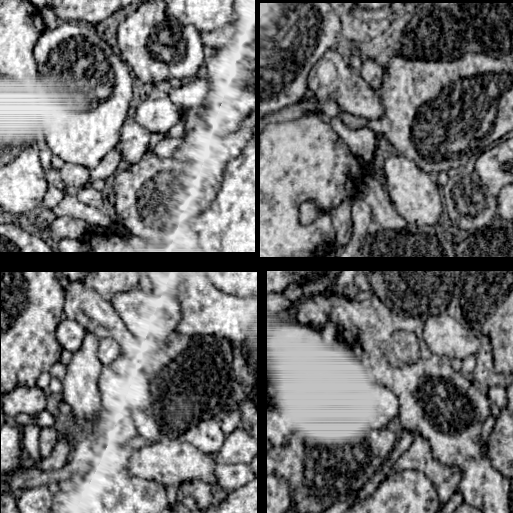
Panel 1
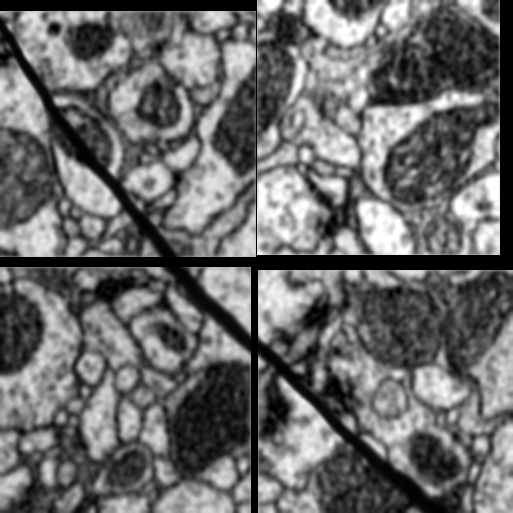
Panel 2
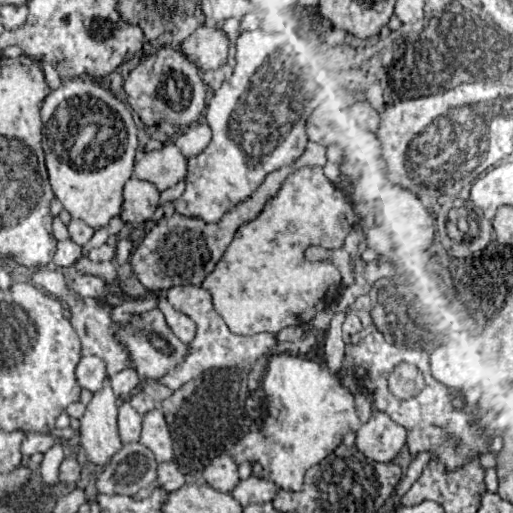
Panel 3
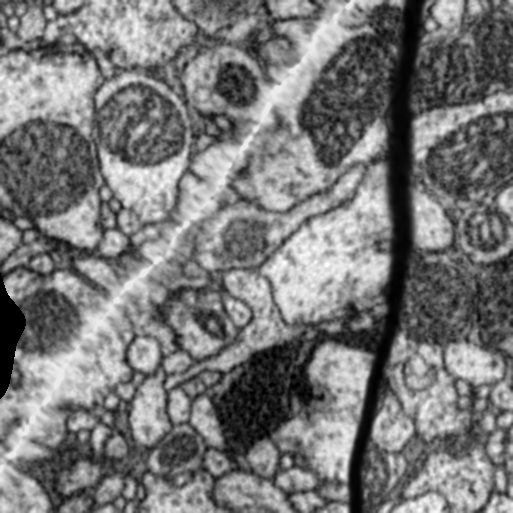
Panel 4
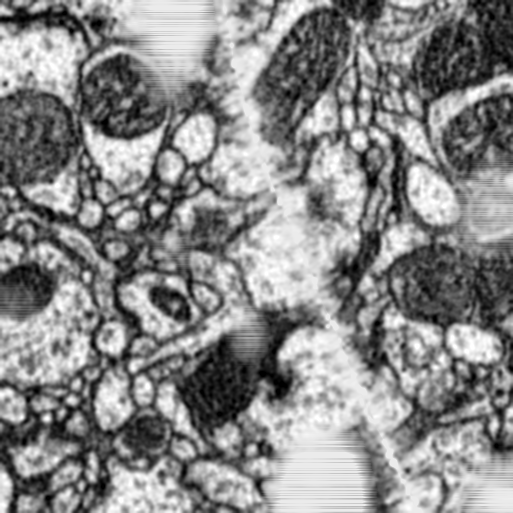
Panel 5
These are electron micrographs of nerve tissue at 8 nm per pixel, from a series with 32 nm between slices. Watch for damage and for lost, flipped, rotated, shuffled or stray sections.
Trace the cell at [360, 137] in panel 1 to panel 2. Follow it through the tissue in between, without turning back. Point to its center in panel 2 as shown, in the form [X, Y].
[335, 190]

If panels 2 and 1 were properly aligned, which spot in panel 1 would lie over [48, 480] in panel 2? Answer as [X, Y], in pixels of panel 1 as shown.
[29, 442]

